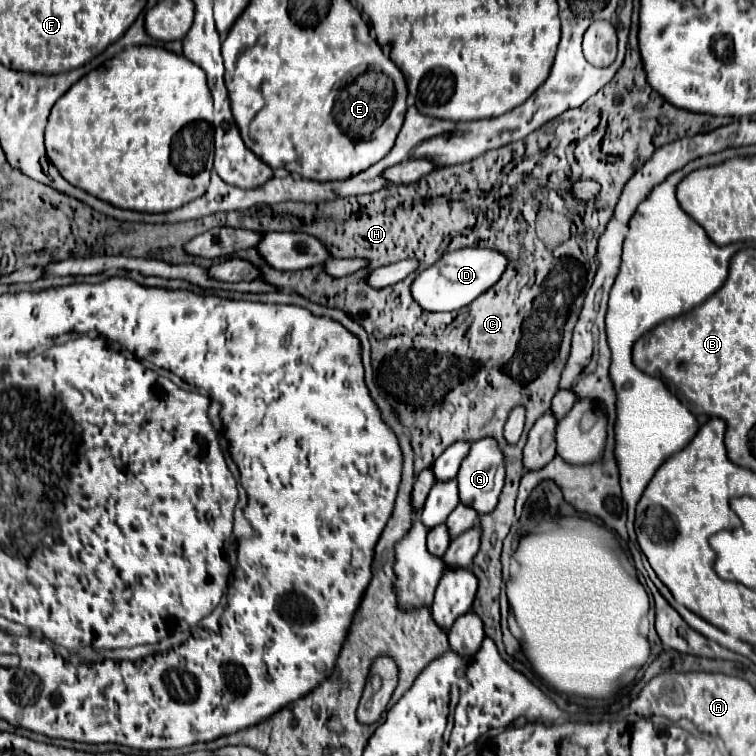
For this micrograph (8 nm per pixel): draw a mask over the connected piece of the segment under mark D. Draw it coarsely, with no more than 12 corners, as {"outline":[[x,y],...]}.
{"outline":[[481,247],[441,255],[411,283],[425,311],[469,305],[507,267]]}

